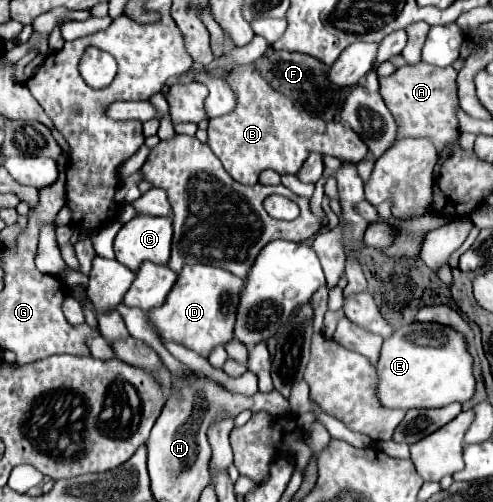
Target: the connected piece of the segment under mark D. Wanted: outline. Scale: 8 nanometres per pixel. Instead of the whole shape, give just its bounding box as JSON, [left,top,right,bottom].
[147,264,243,358]

